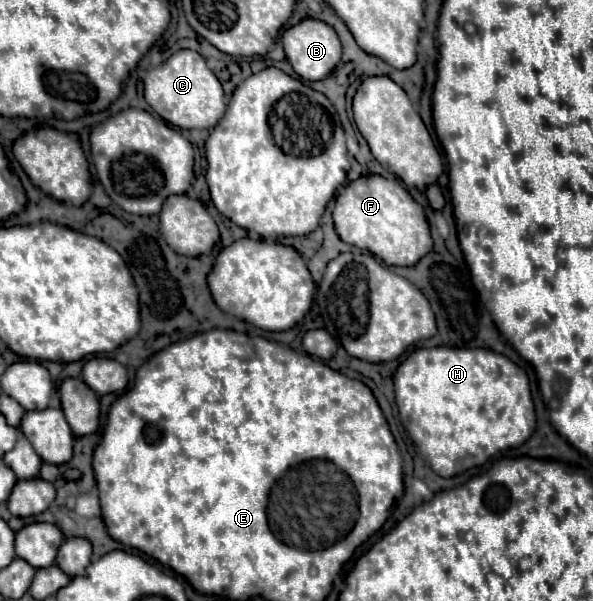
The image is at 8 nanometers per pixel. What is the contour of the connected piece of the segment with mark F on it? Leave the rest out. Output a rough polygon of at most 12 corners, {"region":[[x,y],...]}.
{"region":[[398,181],[340,187],[334,227],[386,265],[432,249],[424,209]]}

